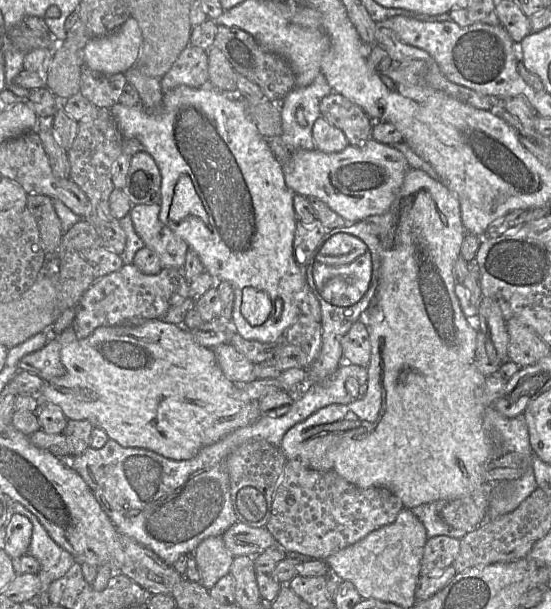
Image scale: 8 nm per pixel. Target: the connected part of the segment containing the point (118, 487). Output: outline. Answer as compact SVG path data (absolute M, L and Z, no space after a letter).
M343 362L337 371L326 381L308 383L296 396L291 407L283 414L262 414L252 424L236 429L217 442L202 448L189 460L172 460L143 448L122 447L110 439L100 449L89 447L79 456L71 456L68 465L87 483L102 509L115 525L118 533L125 534L136 542L151 549L167 565L173 564L182 556L192 553L203 540L222 534L238 522L231 503L230 479L226 464L227 457L241 444L249 440L265 440L280 447L285 433L294 425L332 404L350 404L354 400L346 390L346 381L354 377L360 384L360 397L368 390L368 369Z

